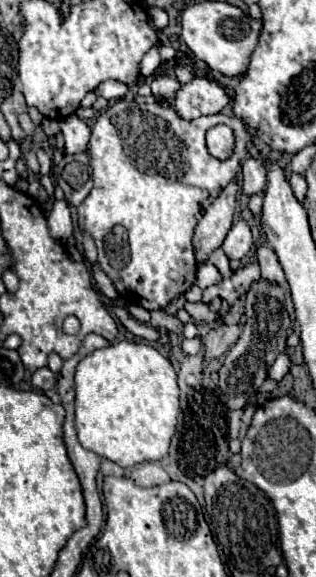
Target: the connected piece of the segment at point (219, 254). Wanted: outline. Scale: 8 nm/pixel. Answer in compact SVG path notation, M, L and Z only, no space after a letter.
M217 248L217 250L215 250L213 254L211 254L211 258L209 258L209 262L217 266L217 270L221 272L221 276L223 276L223 278L229 278L229 276L233 274L233 270L229 268L229 258L225 256L225 252L223 252L221 248Z

